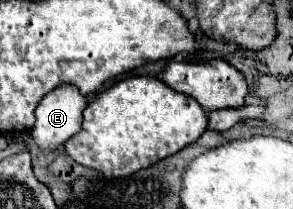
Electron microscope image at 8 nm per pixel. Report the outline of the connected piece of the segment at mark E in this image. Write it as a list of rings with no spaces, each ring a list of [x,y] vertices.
[[[57,86],[53,92],[49,92],[37,106],[35,110],[35,124],[25,136],[25,144],[35,144],[41,150],[57,150],[61,148],[73,134],[81,130],[81,120],[83,120],[83,110],[87,106],[87,98],[79,96],[79,90],[73,86]]]

